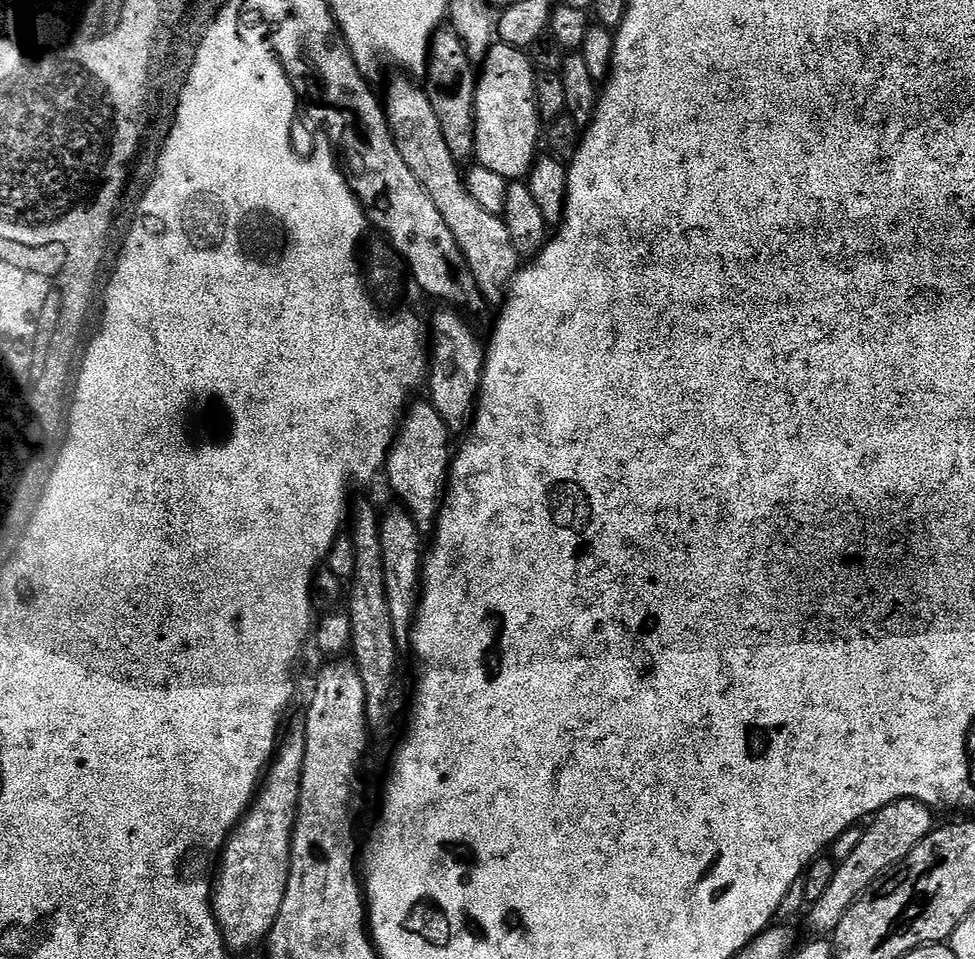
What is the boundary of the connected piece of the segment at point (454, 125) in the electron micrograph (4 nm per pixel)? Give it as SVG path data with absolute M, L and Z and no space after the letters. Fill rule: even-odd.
M451 26L437 28L428 46L428 66L426 69L426 91L438 123L442 126L442 138L450 146L453 156L463 158L476 146L476 82L477 69L468 59L467 52Z

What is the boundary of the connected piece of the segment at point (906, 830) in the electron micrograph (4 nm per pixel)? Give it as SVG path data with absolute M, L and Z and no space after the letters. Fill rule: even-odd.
M895 800L886 806L882 806L882 810L878 810L876 815L867 821L868 829L865 827L861 831L858 846L854 846L854 850L850 850L850 854L843 857L835 865L835 872L830 878L829 886L823 891L822 898L818 898L817 901L810 904L808 908L808 924L816 931L813 933L831 934L835 932L838 922L842 922L844 911L872 885L872 881L879 880L889 870L899 866L908 857L910 850L914 850L914 846L918 846L918 842L922 842L922 838L926 838L934 831L932 816L934 816L933 809L917 800Z

